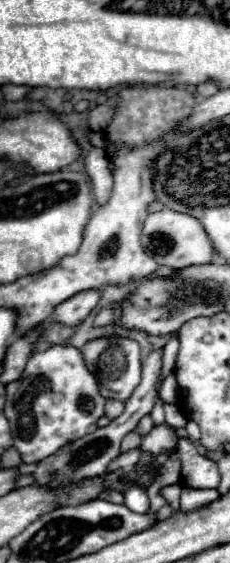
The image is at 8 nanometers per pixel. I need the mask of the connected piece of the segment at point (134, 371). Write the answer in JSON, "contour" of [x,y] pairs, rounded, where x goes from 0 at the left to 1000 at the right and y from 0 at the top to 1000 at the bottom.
{"contour":[[[430,600],[361,615],[361,636],[378,654],[430,675],[430,693],[448,707],[491,707],[543,714],[613,679],[613,643],[604,643],[604,611],[552,600]]]}

